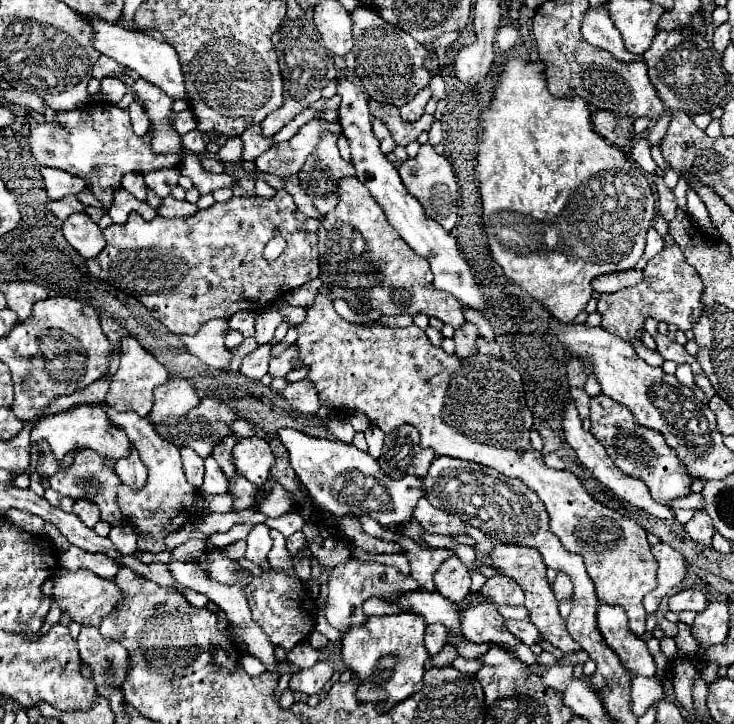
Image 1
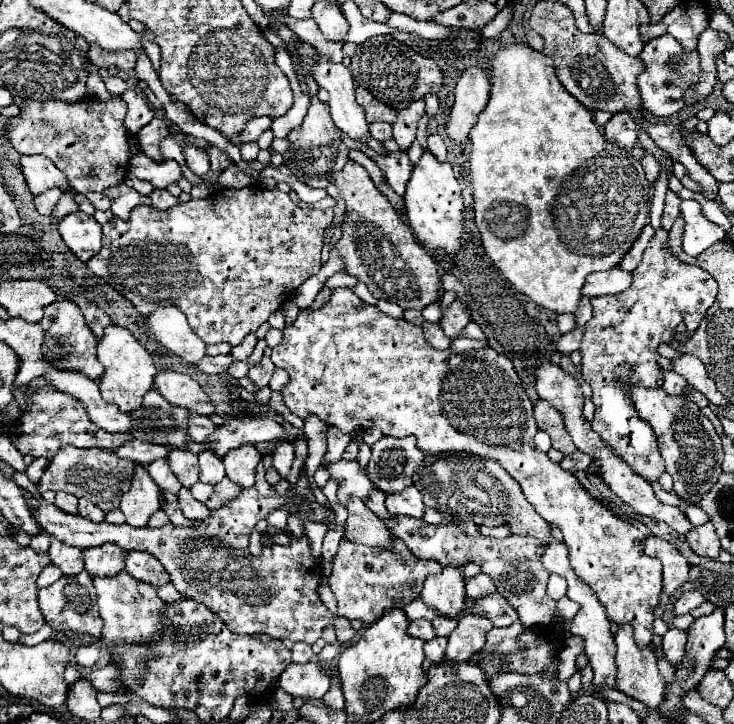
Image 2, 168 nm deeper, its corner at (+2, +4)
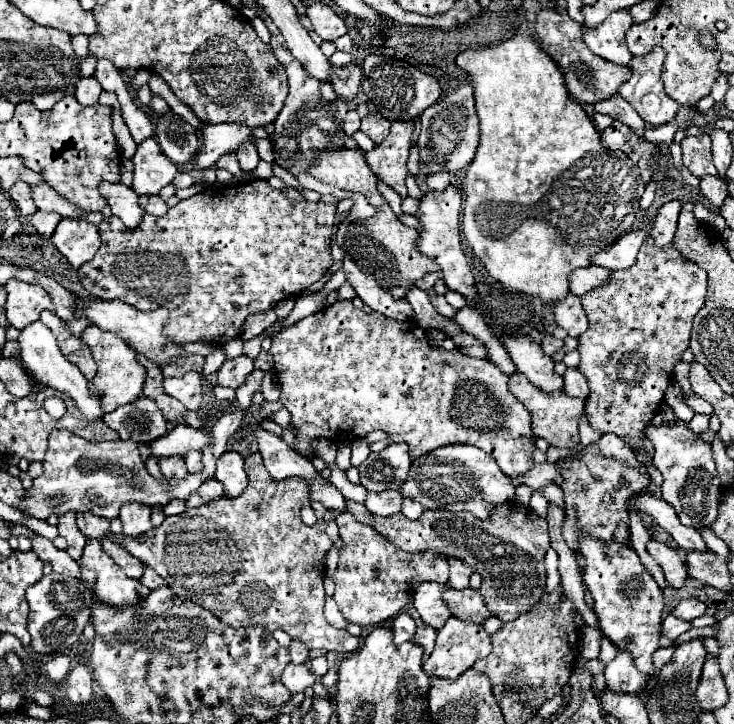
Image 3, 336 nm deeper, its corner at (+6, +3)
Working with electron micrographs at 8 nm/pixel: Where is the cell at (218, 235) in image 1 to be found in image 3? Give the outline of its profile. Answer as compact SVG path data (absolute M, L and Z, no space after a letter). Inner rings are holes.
M254 180L254 182L240 184L240 186L212 186L204 189L200 194L188 198L188 200L180 200L162 218L156 218L152 214L144 214L142 222L134 230L122 226L122 222L118 222L118 218L114 218L114 216L104 218L100 222L100 226L98 226L100 238L102 238L102 246L98 248L96 256L90 262L86 262L84 266L78 268L78 278L80 278L82 286L90 294L94 294L98 298L104 298L104 300L122 300L122 302L126 302L126 304L130 304L130 306L134 306L138 310L154 310L154 308L160 308L160 306L168 308L172 324L166 326L166 336L174 338L174 342L178 342L178 344L188 344L188 342L198 342L198 340L204 340L204 342L212 342L214 340L214 346L224 346L230 340L238 338L238 334L242 334L240 330L242 330L242 326L244 326L248 316L258 314L258 312L266 312L266 310L274 308L276 302L280 302L284 298L290 298L296 292L312 286L314 282L320 280L324 270L330 268L332 258L330 258L330 250L328 250L326 240L332 236L334 212L336 212L336 206L324 204L324 202L316 202L316 204L296 202L294 204L280 190L268 186L266 180Z

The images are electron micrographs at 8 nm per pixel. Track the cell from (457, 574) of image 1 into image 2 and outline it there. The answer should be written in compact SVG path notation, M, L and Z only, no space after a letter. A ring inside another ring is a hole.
M444 567L440 575L428 577L420 597L430 609L436 609L442 617L454 619L464 607L464 599L466 599L464 577L460 569Z

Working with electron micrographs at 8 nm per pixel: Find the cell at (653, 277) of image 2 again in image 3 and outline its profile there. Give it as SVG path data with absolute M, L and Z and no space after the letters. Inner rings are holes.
M648 238L638 252L638 262L634 268L612 272L606 286L590 290L590 294L580 298L590 326L578 338L578 352L582 358L578 370L586 376L590 386L590 394L586 398L586 418L594 430L604 434L612 432L632 450L640 450L640 442L644 440L642 426L658 412L658 404L664 398L672 370L680 362L680 354L688 348L692 320L704 306L706 290L708 274L698 264L684 260L672 244L656 248L652 238Z

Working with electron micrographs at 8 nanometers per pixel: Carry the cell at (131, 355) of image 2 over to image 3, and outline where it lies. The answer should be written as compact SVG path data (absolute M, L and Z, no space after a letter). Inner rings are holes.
M88 326L82 332L80 338L92 350L92 356L94 356L94 360L98 364L98 374L90 382L90 388L100 398L104 412L116 410L118 406L130 404L130 402L134 402L136 398L142 396L142 388L144 388L144 380L146 380L146 370L136 360L136 352L130 350L130 346L126 346L122 342L122 338L118 338L114 332L100 330L98 326Z

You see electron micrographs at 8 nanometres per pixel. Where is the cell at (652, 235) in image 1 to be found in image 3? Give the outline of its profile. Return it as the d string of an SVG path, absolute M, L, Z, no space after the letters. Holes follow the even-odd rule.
M650 218L648 224L641 230L624 234L618 242L614 242L614 246L610 246L610 250L604 250L602 254L596 254L592 262L602 266L602 268L608 268L608 270L624 270L624 268L634 266L640 246L650 236L652 224L654 224L654 218Z

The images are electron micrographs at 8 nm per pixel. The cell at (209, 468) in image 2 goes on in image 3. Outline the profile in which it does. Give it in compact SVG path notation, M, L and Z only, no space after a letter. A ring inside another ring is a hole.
M190 452L190 454L186 454L186 466L188 466L188 472L190 474L202 474L202 470L204 470L204 464L202 464L202 454L200 452Z

